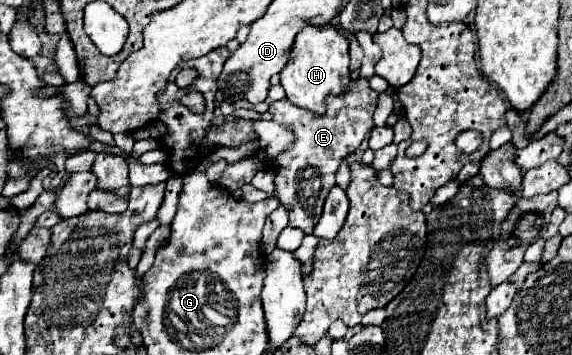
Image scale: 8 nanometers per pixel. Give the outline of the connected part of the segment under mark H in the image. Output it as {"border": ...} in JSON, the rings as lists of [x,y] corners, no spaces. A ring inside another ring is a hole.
{"border":[[[305,26],[297,38],[293,48],[293,60],[287,64],[287,68],[281,72],[281,86],[287,92],[287,98],[309,112],[315,112],[319,116],[325,114],[325,98],[345,94],[351,82],[349,76],[349,42],[347,38],[341,38],[337,34],[335,26]]]}

